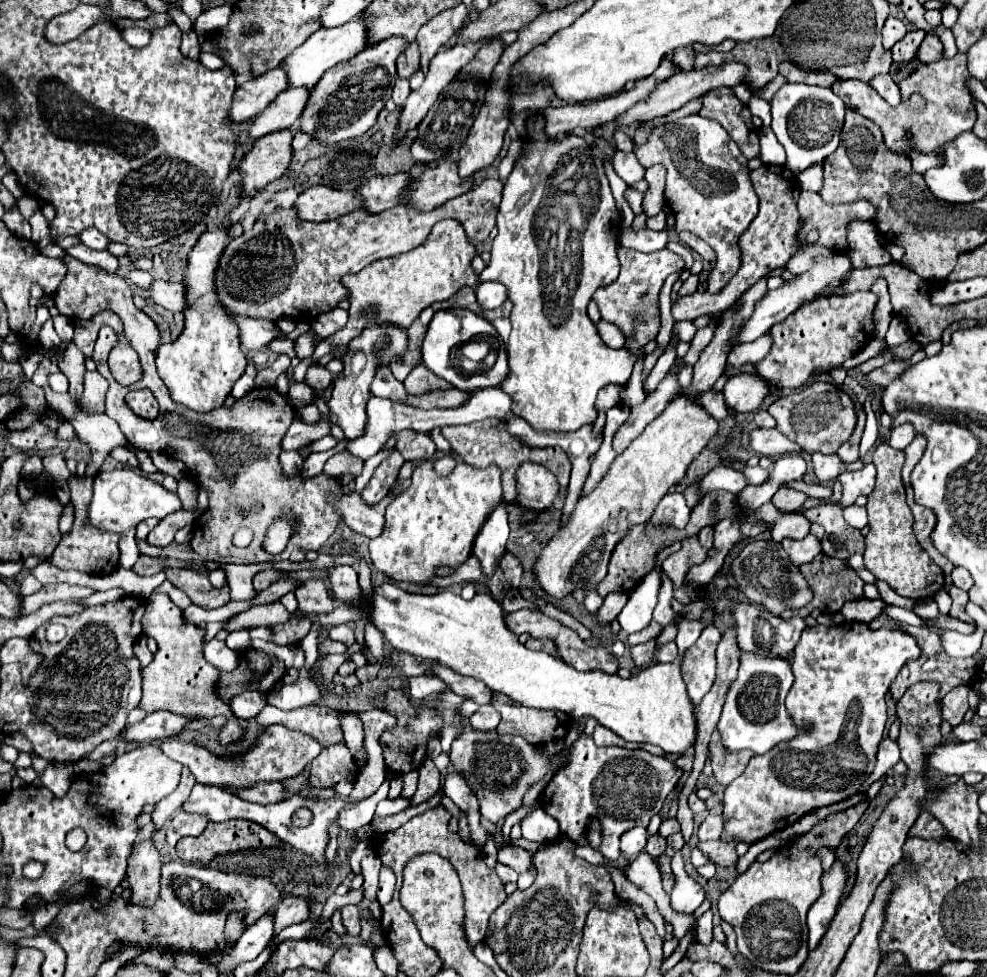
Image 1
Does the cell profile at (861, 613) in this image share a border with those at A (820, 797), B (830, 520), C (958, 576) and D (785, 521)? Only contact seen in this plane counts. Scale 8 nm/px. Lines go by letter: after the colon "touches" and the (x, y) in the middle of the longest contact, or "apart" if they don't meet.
A: touches (856, 621)
B: apart
C: apart
D: apart

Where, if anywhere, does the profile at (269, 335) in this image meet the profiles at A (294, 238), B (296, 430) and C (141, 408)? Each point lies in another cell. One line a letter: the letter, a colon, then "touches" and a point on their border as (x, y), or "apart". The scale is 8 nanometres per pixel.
A: touches (253, 317)
B: apart
C: apart

